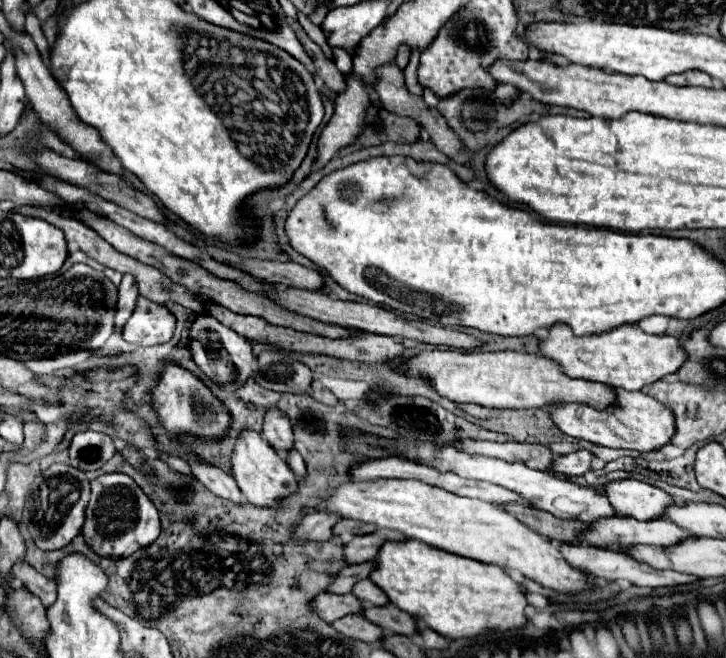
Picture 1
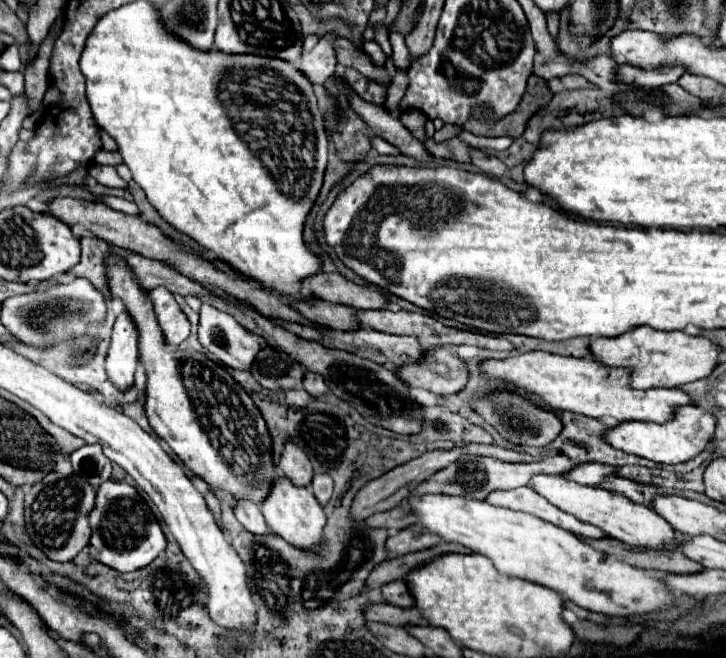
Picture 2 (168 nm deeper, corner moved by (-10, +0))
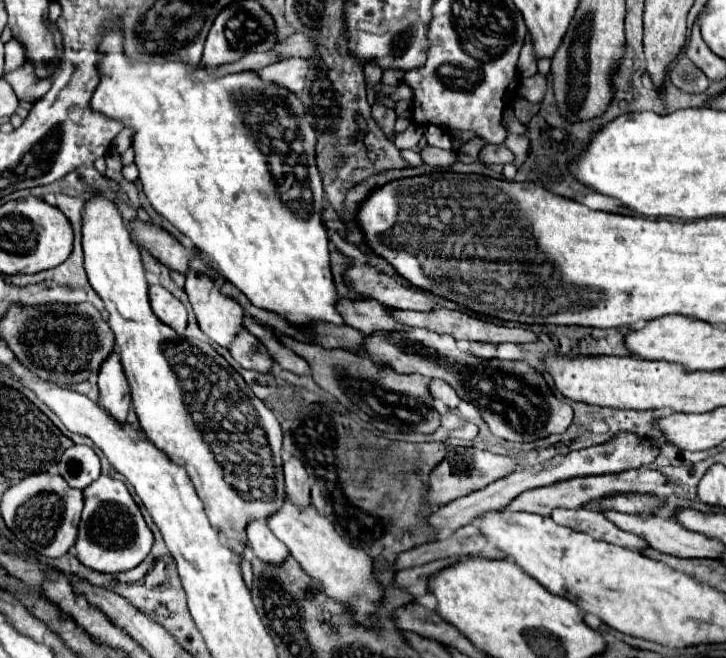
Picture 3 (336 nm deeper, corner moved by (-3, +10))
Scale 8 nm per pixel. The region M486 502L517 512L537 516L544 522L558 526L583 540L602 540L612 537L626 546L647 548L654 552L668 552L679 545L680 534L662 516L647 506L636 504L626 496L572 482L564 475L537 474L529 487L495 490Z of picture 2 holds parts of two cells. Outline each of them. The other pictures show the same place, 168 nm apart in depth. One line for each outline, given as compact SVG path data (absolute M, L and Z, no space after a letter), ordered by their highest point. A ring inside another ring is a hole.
M537 474L531 478L530 486L552 505L563 512L573 514L582 522L601 528L609 537L622 542L626 548L640 547L654 552L668 552L679 545L680 534L662 516L652 508L636 504L617 492L581 485L560 474Z
M531 486L513 490L495 490L487 497L486 502L493 506L532 514L532 516L537 516L540 520L558 526L583 540L602 540L609 537L601 528L582 522L573 514L563 512L560 508L552 505L546 498L535 492Z

